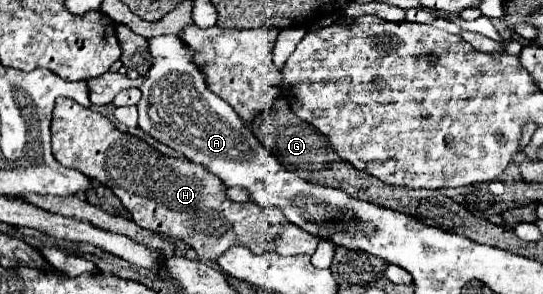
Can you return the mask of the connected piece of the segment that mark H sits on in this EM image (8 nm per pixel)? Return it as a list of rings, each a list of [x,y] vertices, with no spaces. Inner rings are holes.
[[[70,98],[56,100],[52,152],[66,168],[76,168],[108,186],[138,226],[182,238],[198,252],[200,260],[218,260],[232,246],[246,246],[252,254],[278,252],[280,256],[312,254],[316,250],[316,236],[288,222],[282,210],[228,200],[224,184],[200,164],[162,156],[144,140],[120,132],[100,112],[84,108]]]

